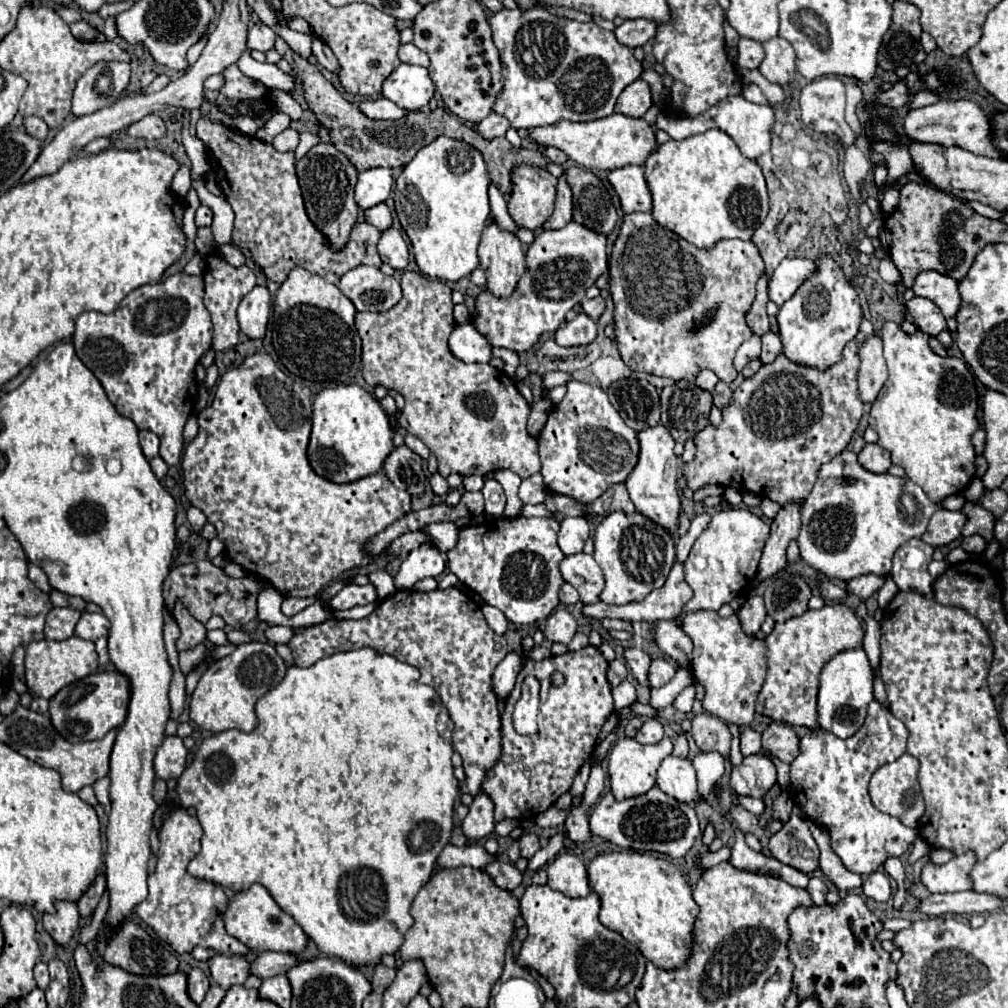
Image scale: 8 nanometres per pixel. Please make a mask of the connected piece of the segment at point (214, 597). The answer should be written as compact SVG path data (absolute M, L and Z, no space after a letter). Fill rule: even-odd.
M200 560L200 562L190 562L190 564L182 564L182 566L174 566L164 582L164 606L168 608L168 612L172 612L176 602L182 602L186 606L186 610L202 624L206 624L212 616L222 616L224 620L228 620L232 626L242 626L250 620L256 618L256 598L262 590L262 584L256 578L244 576L244 578L230 578L224 574L222 568L216 568L210 560ZM236 598L242 600L248 606L248 614L242 620L230 620L228 612L226 612L226 604Z

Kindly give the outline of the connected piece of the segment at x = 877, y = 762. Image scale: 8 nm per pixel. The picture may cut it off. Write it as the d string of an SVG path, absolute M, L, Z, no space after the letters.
M876 700L870 702L866 722L854 736L842 740L818 728L800 738L800 756L790 764L792 794L800 796L798 804L808 818L828 830L832 850L850 872L872 874L886 858L902 856L916 840L914 828L876 810L868 796L872 774L906 752L906 738L908 730L904 722L894 718L892 712Z

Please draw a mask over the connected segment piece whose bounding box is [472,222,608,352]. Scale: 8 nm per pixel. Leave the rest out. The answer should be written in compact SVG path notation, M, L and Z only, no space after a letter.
M570 222L560 230L544 230L526 252L526 272L516 290L506 298L498 298L484 288L476 296L476 314L472 324L492 346L528 352L540 342L544 332L556 330L564 322L566 312L584 298L586 290L604 270L608 270L608 248L604 234L586 230L586 226L578 222Z

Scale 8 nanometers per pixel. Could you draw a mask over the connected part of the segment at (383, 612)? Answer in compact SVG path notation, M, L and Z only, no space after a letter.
M458 588L432 592L398 590L378 602L374 612L362 620L328 618L322 624L294 628L288 646L294 654L294 662L302 668L312 666L324 656L362 646L416 666L420 670L420 682L436 690L454 722L454 750L464 760L470 794L476 796L480 792L486 772L502 754L502 724L492 674L498 662L508 654L508 646L502 636L492 632L480 606L464 592Z

